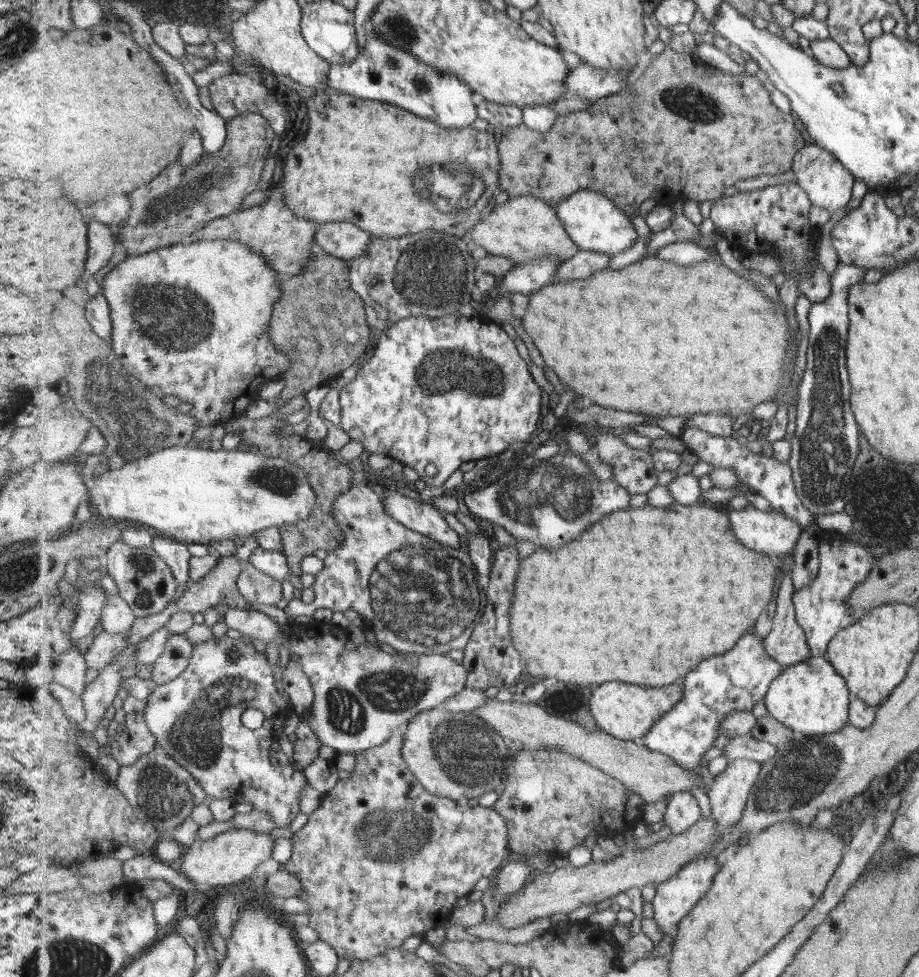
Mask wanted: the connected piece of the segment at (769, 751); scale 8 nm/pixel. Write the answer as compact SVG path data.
M750 734L730 739L723 749L722 756L727 764L738 759L750 759L759 763L773 759L777 754L777 746L753 738Z

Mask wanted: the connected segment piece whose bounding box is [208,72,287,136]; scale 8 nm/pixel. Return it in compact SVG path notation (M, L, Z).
M232 72L229 75L213 79L208 89L214 110L227 121L245 112L255 112L270 121L278 136L281 136L279 132L285 130L285 126L287 126L285 110L281 108L281 104L275 100L275 96L267 90L265 83L261 82L259 78L250 78L249 75Z

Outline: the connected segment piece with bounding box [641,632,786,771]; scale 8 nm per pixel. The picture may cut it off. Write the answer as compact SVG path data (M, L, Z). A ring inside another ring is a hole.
M749 632L733 650L711 662L705 660L699 664L697 672L691 672L687 680L682 680L686 686L686 698L673 711L661 716L641 742L652 751L669 756L679 767L697 770L705 752L721 734L721 721L731 711L753 710L757 702L766 699L771 684L785 668L767 655L764 639L757 638L755 632Z

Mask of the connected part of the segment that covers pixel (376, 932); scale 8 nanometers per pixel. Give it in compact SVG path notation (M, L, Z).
M405 728L396 731L389 740L381 746L370 748L356 755L356 768L348 779L341 779L335 788L325 794L322 804L314 810L298 832L293 834L294 844L291 859L283 867L295 874L301 880L303 890L302 900L306 901L309 909L304 912L308 916L309 925L318 933L318 938L333 946L342 961L371 960L381 956L386 951L400 947L409 936L424 934L438 926L442 926L457 905L461 896L467 896L481 878L492 878L509 859L510 833L506 820L494 807L468 806L453 799L430 793L415 774L408 768L403 757L403 743L405 743Z

